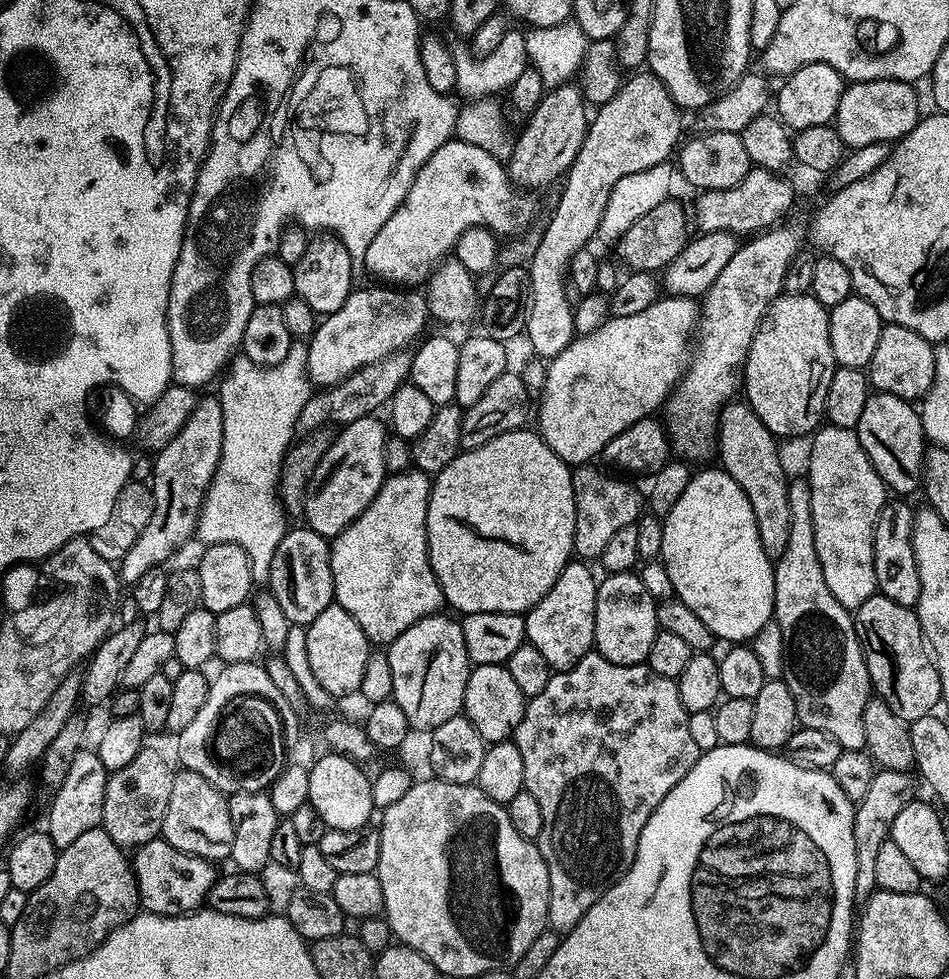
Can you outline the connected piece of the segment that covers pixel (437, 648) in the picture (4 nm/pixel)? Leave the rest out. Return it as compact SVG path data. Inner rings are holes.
M445 614L427 616L410 630L403 632L400 637L387 645L386 651L390 658L390 670L394 674L394 690L392 699L398 706L402 706L402 714L406 714L406 722L409 729L433 732L455 716L461 715L464 707L464 695L466 694L466 682L470 671L470 661L466 650L466 642L463 641L461 625Z

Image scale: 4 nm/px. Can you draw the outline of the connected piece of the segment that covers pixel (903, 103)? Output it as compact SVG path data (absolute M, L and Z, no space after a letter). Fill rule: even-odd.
M858 80L845 87L836 107L834 127L849 148L870 146L874 142L892 144L910 134L922 119L920 100L911 83L906 80Z

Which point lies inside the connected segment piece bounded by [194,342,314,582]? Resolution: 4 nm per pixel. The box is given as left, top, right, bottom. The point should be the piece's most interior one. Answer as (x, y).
(261, 405)

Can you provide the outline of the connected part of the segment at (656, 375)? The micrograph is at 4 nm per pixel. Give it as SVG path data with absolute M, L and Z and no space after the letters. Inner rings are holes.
M661 295L652 304L645 304L644 309L638 314L629 314L627 318L618 318L612 316L605 324L598 326L598 330L594 330L585 336L576 336L571 344L566 346L566 350L562 350L556 356L551 357L550 363L547 365L545 374L545 388L540 393L538 405L540 405L540 413L535 413L534 420L540 423L538 434L546 442L546 446L550 446L550 450L554 450L554 454L558 454L558 458L562 458L569 466L579 466L595 461L597 457L603 453L604 447L612 438L622 434L624 430L629 429L640 419L646 419L653 414L661 411L662 405L667 401L672 393L672 389L676 387L685 367L686 352L684 356L684 347L689 347L690 337L693 335L694 329L698 324L698 304L693 297L690 296L669 296Z

